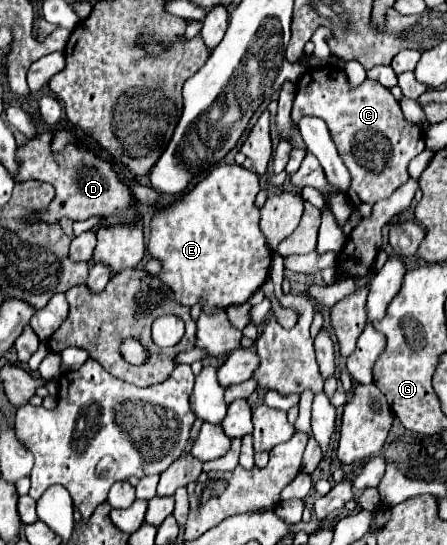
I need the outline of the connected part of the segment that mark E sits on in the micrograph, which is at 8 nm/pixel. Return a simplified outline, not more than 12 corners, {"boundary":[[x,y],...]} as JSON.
{"boundary":[[219,165],[153,215],[181,305],[245,303],[269,275],[259,177]]}

